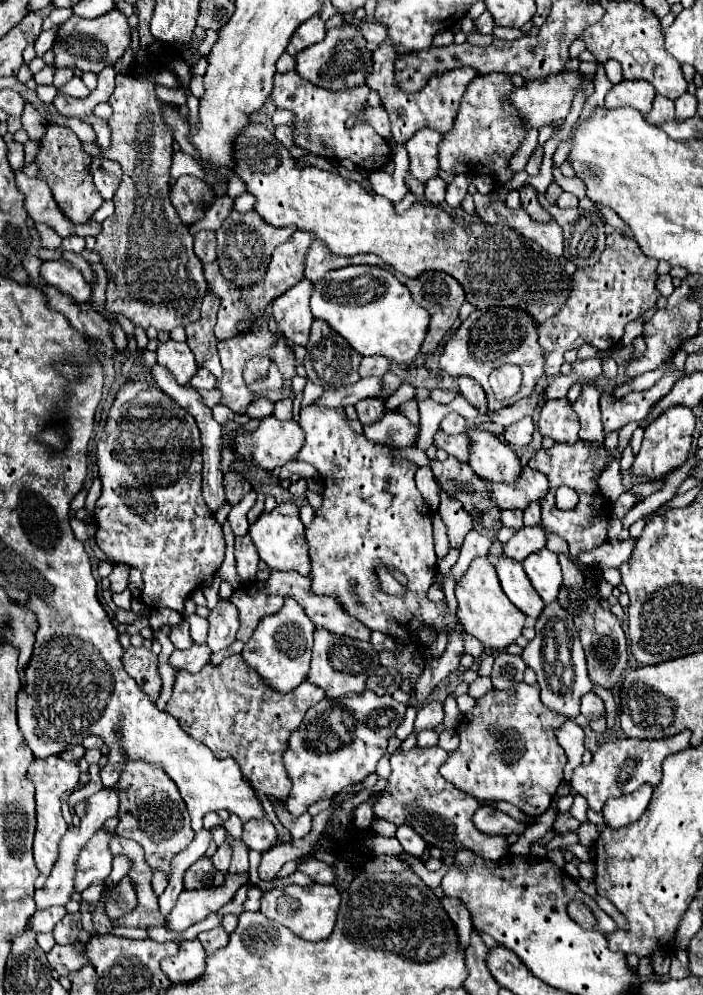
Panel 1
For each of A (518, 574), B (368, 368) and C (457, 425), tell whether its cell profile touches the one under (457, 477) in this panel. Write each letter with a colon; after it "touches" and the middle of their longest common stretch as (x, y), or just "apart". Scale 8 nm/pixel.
A: apart
B: apart
C: apart

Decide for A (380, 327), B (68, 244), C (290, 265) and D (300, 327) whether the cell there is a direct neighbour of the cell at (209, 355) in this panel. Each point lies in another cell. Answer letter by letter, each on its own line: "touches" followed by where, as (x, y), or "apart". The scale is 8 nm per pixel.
A: apart
B: apart
C: touches (216, 313)
D: apart

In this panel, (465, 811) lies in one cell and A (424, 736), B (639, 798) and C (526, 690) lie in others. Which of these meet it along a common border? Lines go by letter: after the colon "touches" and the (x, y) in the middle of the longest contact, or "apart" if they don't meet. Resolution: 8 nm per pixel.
A: touches (426, 746)
B: apart
C: touches (453, 783)

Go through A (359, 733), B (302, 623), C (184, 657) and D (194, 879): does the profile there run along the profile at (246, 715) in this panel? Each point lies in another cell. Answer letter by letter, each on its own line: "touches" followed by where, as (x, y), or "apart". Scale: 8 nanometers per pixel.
A: touches (287, 745)
B: touches (265, 681)
C: touches (193, 672)
D: apart

